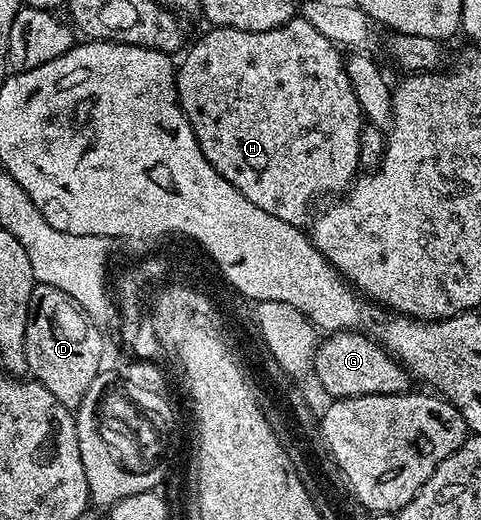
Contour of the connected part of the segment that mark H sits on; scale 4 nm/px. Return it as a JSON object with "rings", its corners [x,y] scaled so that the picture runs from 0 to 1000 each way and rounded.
{"rings":[[[613,31],[597,46],[555,62],[505,62],[497,54],[478,50],[435,54],[428,60],[428,65],[393,98],[389,98],[391,94],[383,98],[385,113],[372,119],[364,135],[368,190],[405,254],[405,269],[414,277],[422,300],[430,300],[439,323],[447,323],[447,331],[455,331],[455,338],[464,338],[489,363],[505,369],[505,377],[514,377],[514,385],[522,385],[522,392],[530,392],[530,400],[547,400],[547,408],[563,408],[563,415],[607,435],[632,437],[644,417],[642,394],[665,373],[692,373],[684,377],[715,373],[744,340],[751,317],[746,262],[755,240],[755,221],[746,192],[738,185],[738,169],[730,169],[730,154],[717,137],[711,98],[701,83],[680,77],[680,69],[672,69],[672,62],[647,54],[647,46],[638,46],[638,38],[624,31]]]}

